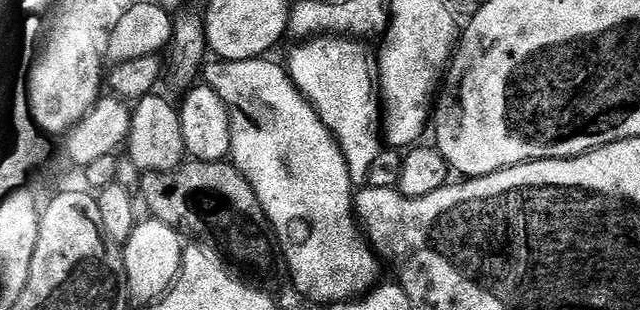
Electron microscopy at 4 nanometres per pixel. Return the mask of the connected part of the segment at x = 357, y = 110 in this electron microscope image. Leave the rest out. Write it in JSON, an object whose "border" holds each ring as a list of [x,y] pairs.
{"border":[[[313,36],[301,42],[293,50],[293,55],[287,61],[289,75],[305,99],[316,110],[322,124],[333,133],[345,154],[349,174],[355,182],[364,181],[377,159],[382,157],[383,147],[383,103],[379,93],[379,58],[364,46],[364,41],[353,36]]]}

